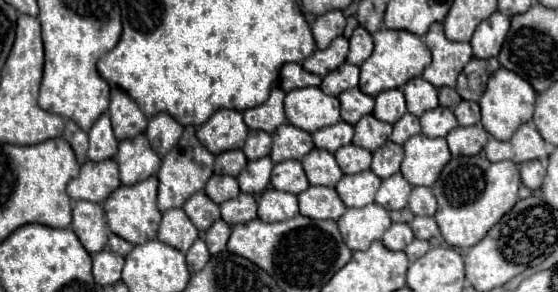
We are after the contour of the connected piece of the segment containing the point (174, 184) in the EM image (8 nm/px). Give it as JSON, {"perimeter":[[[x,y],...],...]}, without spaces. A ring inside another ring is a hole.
{"perimeter":[[[188,126],[184,130],[180,142],[174,146],[174,150],[170,150],[170,154],[166,154],[162,158],[162,166],[158,170],[158,180],[160,180],[160,186],[158,186],[158,208],[160,208],[160,212],[184,206],[184,202],[192,194],[204,190],[208,178],[212,176],[212,168],[214,168],[214,154],[210,154],[198,142],[198,138],[194,134],[194,128]]]}

